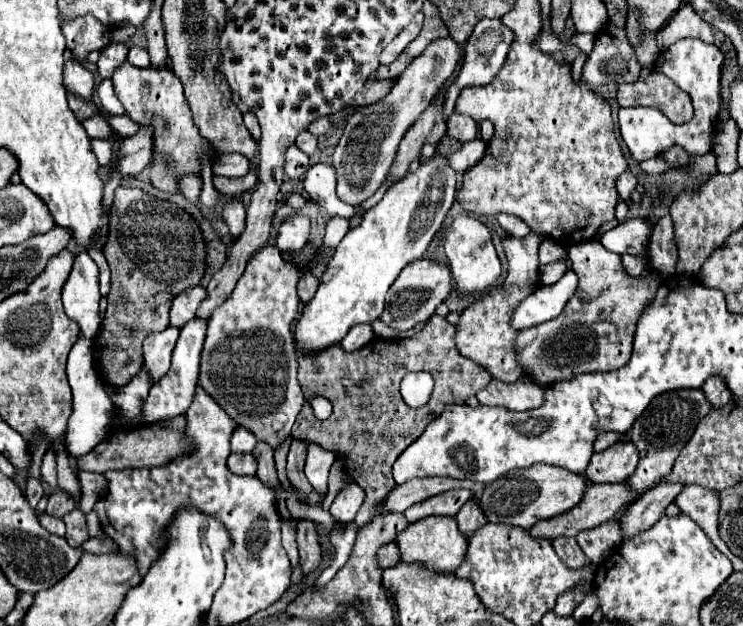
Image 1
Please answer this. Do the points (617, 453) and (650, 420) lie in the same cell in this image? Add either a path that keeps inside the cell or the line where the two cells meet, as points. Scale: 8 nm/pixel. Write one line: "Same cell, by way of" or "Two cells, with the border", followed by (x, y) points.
Two cells, with the border (626, 481), (632, 477), (640, 463), (638, 448), (627, 437)

